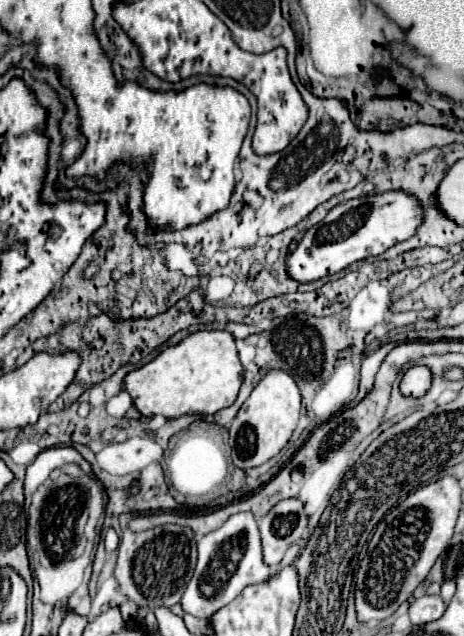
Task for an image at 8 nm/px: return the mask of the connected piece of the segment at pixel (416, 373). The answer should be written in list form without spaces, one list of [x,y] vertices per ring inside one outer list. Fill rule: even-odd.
[[[416,363],[404,371],[404,375],[400,379],[400,393],[404,397],[420,399],[428,393],[432,379],[434,379],[434,373],[430,371],[430,367],[424,363]]]

